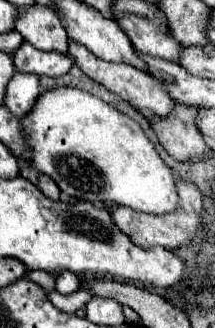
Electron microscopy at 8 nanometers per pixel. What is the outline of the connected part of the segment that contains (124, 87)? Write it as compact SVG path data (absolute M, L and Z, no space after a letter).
M69 41L69 55L73 55L75 63L79 65L79 69L83 69L83 73L87 73L87 77L91 77L93 81L99 81L105 89L109 89L111 93L129 101L143 115L151 113L153 117L165 117L175 107L175 101L165 93L165 89L161 87L161 83L157 79L149 77L149 73L143 73L143 71L139 71L131 65L123 65L123 63L107 63L107 61L95 57L91 51L87 51L83 45L79 45L75 41Z

